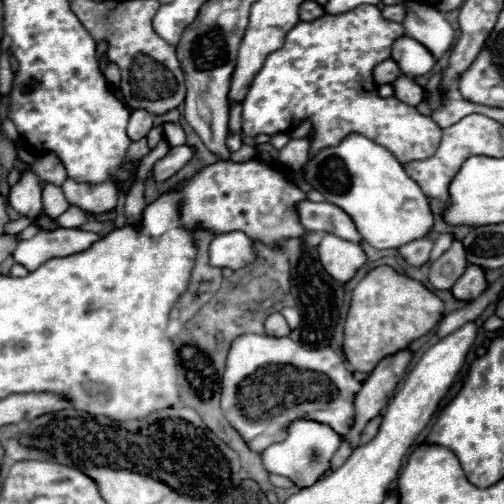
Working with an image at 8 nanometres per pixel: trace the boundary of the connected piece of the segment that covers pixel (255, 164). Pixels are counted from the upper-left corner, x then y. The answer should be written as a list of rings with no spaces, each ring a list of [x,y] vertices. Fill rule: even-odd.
[[[258,158],[248,162],[218,160],[216,164],[204,166],[198,174],[194,174],[194,178],[180,182],[180,190],[184,194],[180,222],[190,230],[196,226],[218,234],[242,230],[252,240],[260,240],[264,244],[278,244],[284,238],[302,236],[306,232],[294,210],[294,204],[304,200],[306,194],[296,184],[288,182],[284,172],[264,164]],[[280,204],[282,212],[276,212]]]

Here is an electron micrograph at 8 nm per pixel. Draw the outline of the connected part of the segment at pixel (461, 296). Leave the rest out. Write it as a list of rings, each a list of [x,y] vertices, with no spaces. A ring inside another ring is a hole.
[[[468,266],[466,272],[458,278],[458,282],[452,286],[452,296],[458,302],[474,302],[484,290],[486,290],[486,278],[484,278],[484,270],[480,270],[480,266]]]

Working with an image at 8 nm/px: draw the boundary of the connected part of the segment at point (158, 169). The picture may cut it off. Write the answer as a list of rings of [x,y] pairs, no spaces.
[[[188,146],[170,148],[170,152],[154,164],[152,178],[154,178],[156,182],[166,182],[166,180],[168,180],[170,176],[174,176],[192,156],[194,156],[194,150],[188,148]]]

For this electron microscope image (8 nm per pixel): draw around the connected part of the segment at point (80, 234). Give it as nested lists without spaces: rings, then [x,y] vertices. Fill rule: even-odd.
[[[54,228],[54,230],[46,230],[46,236],[20,240],[16,250],[12,252],[12,258],[14,262],[22,264],[28,272],[34,272],[50,258],[70,256],[86,250],[92,242],[96,242],[96,238],[100,236],[94,232]]]

